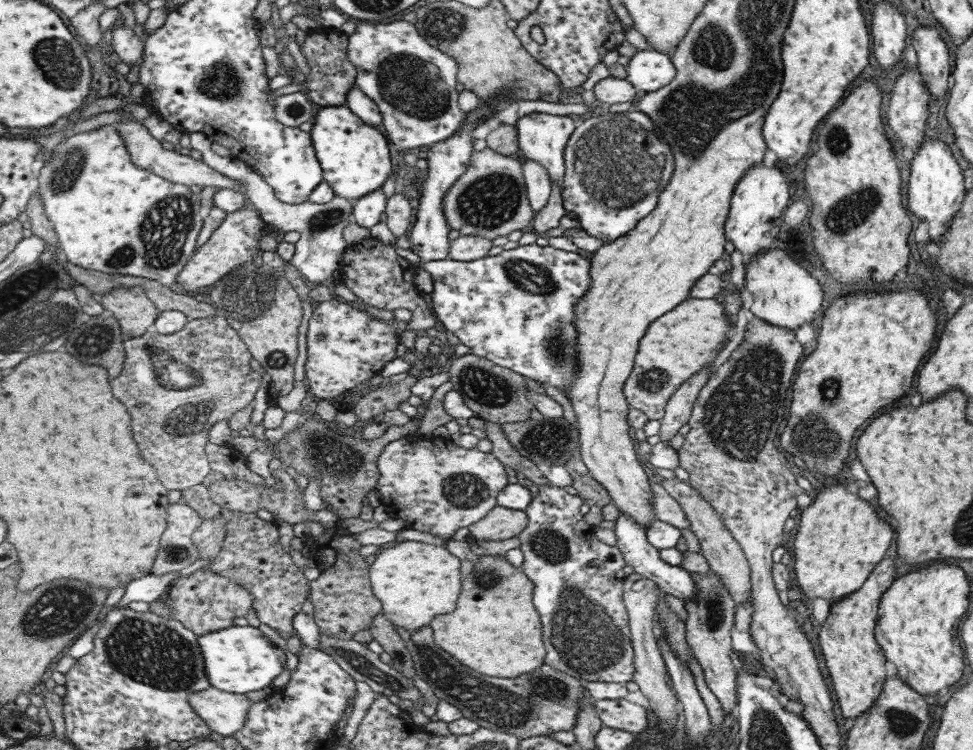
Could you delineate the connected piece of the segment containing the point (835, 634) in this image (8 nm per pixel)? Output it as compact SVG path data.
M883 558L863 584L851 594L830 605L827 618L820 624L818 641L827 674L837 696L837 704L843 718L856 718L864 713L879 696L887 678L885 657L875 642L874 629L881 594L896 579L893 558Z

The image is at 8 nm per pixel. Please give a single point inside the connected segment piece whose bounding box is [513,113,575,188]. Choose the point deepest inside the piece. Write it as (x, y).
(541, 137)

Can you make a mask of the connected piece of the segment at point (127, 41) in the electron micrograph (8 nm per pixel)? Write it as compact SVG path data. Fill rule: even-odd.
M118 21L111 30L112 50L117 54L121 63L130 66L131 70L133 70L133 65L139 65L143 78L145 55L142 48L143 43L131 29L123 27L121 21Z

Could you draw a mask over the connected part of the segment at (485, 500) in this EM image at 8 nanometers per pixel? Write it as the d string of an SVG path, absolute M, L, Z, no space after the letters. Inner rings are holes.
M416 433L388 442L378 454L376 465L379 475L375 489L388 517L399 518L406 527L441 539L450 539L459 528L483 518L496 505L496 494L507 484L508 469L491 452L461 448L449 438L425 438Z

